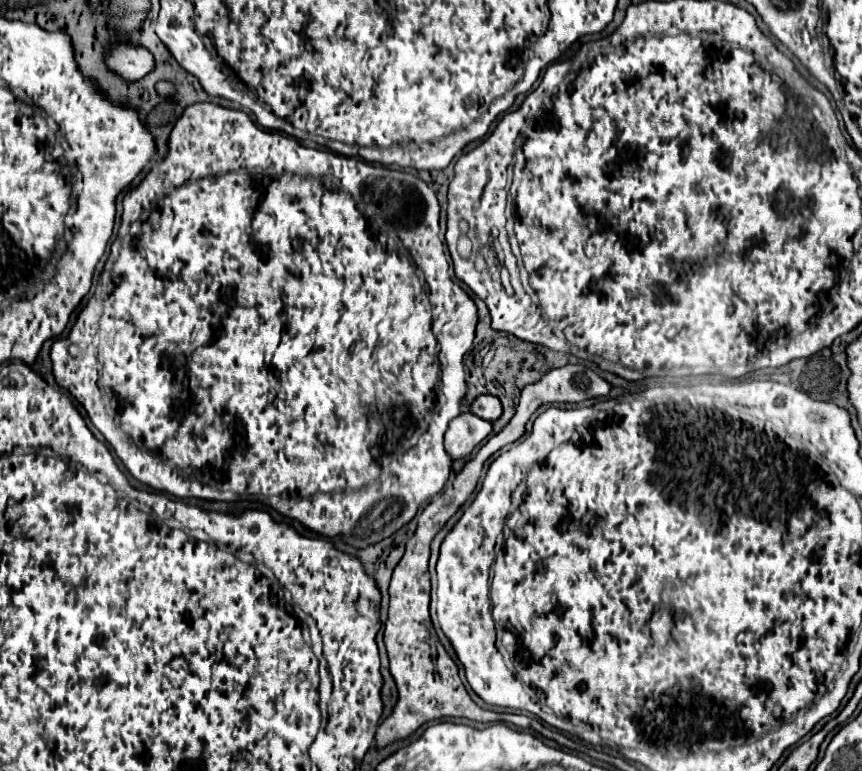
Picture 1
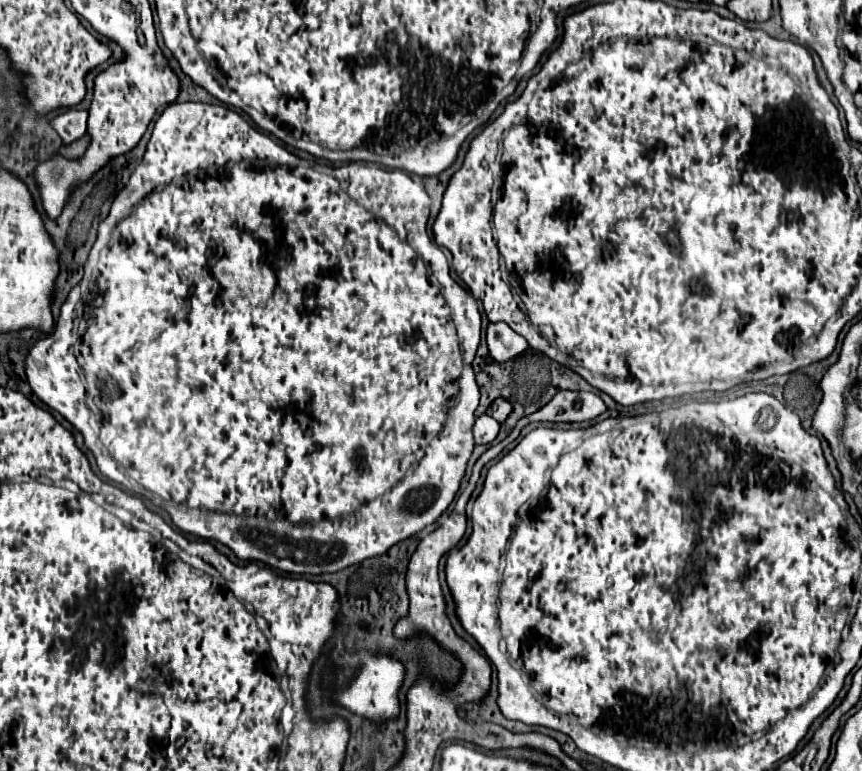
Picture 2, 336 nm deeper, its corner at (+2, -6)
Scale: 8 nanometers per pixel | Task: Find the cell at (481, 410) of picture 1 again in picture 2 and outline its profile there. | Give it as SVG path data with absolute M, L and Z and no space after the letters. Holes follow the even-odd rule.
M496 399L496 401L488 407L486 413L488 413L490 417L494 417L498 423L504 423L504 419L510 415L510 411L512 411L512 409L510 409L510 403L508 403L506 399Z

